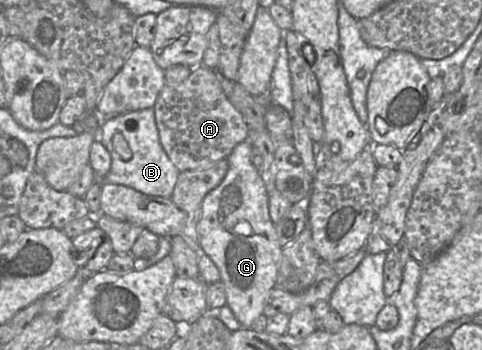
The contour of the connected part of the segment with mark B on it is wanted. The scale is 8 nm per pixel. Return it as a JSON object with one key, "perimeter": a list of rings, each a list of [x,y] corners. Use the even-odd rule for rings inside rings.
{"perimeter":[[[154,106],[104,119],[101,124],[101,143],[111,155],[107,183],[128,186],[150,196],[171,198],[180,171],[161,145]],[[115,133],[123,135],[132,151],[132,157],[127,161],[114,148],[112,139]]]}

